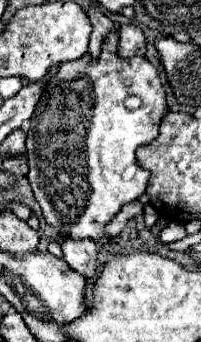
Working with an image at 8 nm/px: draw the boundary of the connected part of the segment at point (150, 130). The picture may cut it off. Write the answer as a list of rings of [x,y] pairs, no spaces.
[[[109,34],[103,42],[101,58],[89,62],[85,56],[59,66],[57,74],[45,86],[45,92],[31,116],[27,132],[29,182],[41,206],[43,218],[71,238],[91,238],[107,244],[103,226],[129,202],[139,198],[149,180],[149,170],[141,168],[135,158],[139,146],[147,146],[159,132],[161,118],[169,112],[165,90],[155,66],[147,58],[123,60],[117,56],[117,34]]]

